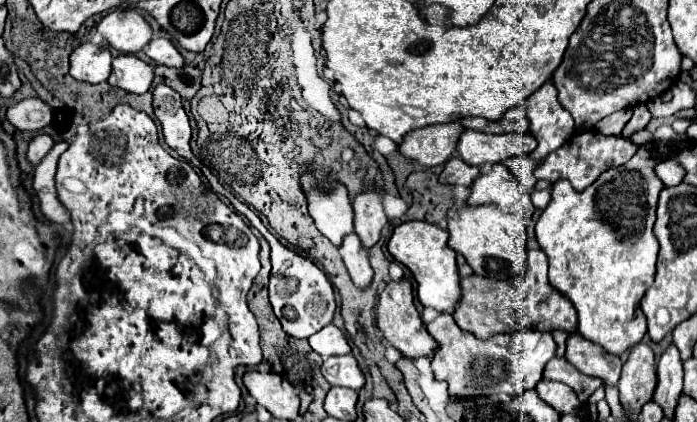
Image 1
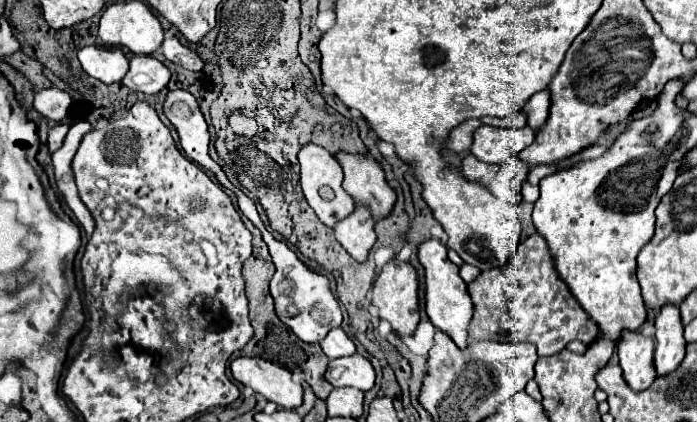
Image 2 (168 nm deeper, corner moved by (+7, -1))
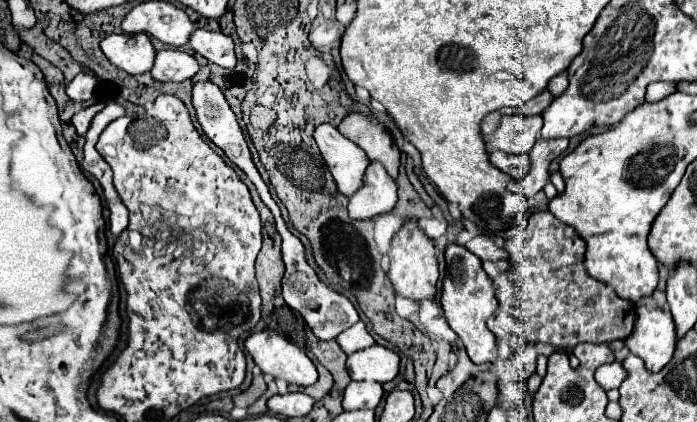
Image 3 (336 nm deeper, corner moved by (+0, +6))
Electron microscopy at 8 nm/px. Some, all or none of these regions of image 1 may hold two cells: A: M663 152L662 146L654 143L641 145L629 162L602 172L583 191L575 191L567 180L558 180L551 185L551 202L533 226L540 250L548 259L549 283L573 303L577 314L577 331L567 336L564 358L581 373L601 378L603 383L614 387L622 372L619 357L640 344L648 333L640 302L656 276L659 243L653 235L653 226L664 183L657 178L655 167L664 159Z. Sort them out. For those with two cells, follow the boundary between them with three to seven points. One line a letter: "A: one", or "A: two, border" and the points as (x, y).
A: two, border (578, 330), (582, 336), (619, 356)

